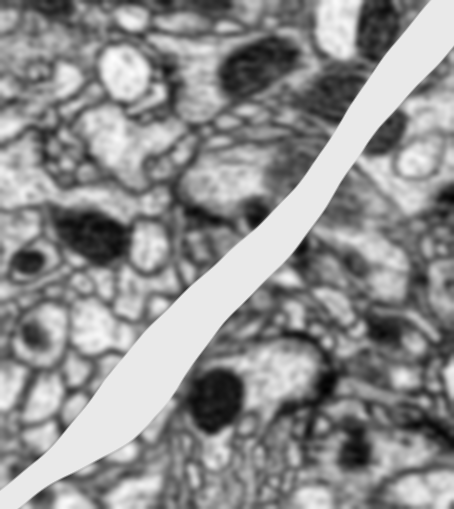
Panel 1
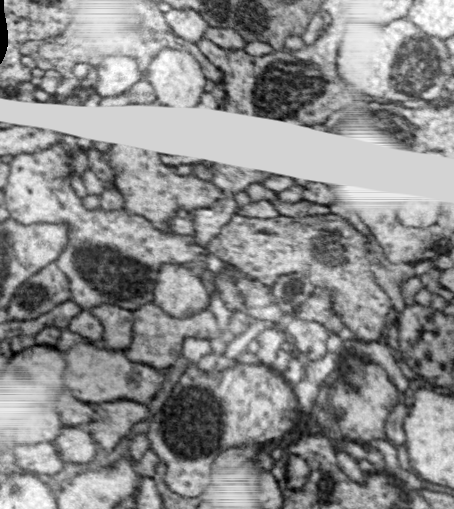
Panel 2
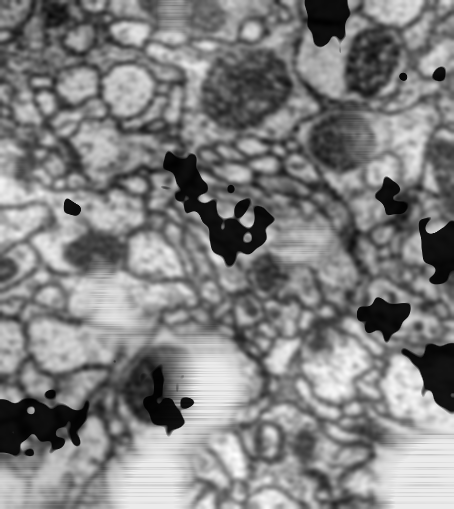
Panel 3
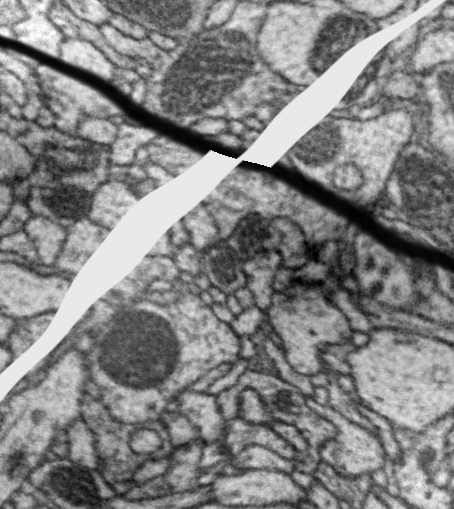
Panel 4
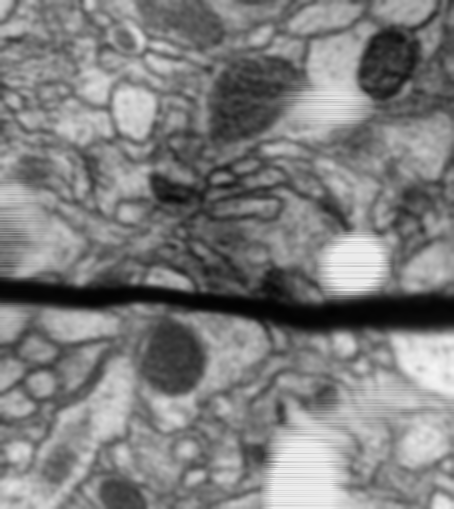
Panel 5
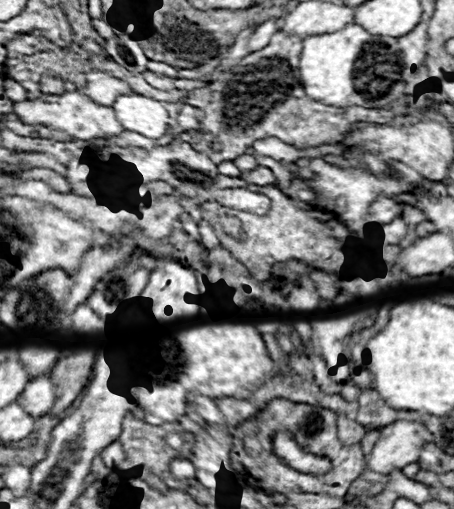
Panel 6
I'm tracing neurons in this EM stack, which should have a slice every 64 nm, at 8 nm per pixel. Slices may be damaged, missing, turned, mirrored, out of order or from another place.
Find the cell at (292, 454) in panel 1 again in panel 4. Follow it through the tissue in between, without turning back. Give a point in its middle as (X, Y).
(202, 409)

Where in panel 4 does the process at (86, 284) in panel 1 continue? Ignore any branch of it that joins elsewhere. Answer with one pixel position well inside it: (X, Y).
(21, 244)

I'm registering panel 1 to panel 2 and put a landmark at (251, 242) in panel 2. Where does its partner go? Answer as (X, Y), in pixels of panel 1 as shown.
(214, 175)

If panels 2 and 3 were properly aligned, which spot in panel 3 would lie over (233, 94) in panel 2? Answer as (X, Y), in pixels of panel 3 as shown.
(186, 93)

